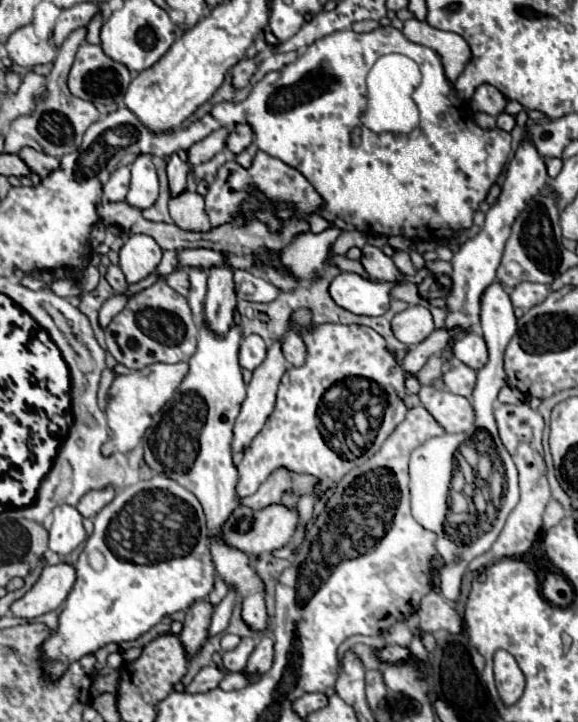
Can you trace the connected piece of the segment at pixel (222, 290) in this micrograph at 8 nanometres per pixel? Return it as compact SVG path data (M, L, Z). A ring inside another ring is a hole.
M215 265L209 269L203 315L205 319L209 319L209 327L213 327L213 331L225 331L225 327L233 323L235 283L231 267Z

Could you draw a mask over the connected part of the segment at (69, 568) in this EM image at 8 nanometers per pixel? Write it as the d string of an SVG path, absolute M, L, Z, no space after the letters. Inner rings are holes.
M59 563L55 567L43 567L37 583L11 605L11 613L23 619L35 619L43 613L55 611L69 595L69 587L73 587L73 565Z

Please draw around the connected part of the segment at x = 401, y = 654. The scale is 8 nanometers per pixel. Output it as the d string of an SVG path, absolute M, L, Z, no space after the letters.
M385 647L385 649L381 649L381 653L379 653L379 659L381 661L385 661L385 663L397 663L397 661L401 661L401 659L409 659L409 651L407 649L403 649L403 647Z

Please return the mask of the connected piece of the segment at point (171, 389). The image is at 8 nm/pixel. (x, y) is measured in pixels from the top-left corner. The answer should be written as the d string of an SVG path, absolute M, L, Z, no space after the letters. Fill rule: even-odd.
M153 363L141 371L129 371L127 375L117 375L107 391L107 423L113 431L109 441L101 447L105 457L113 457L117 453L127 455L145 435L145 431L153 423L153 415L171 399L181 379L185 377L185 363Z

